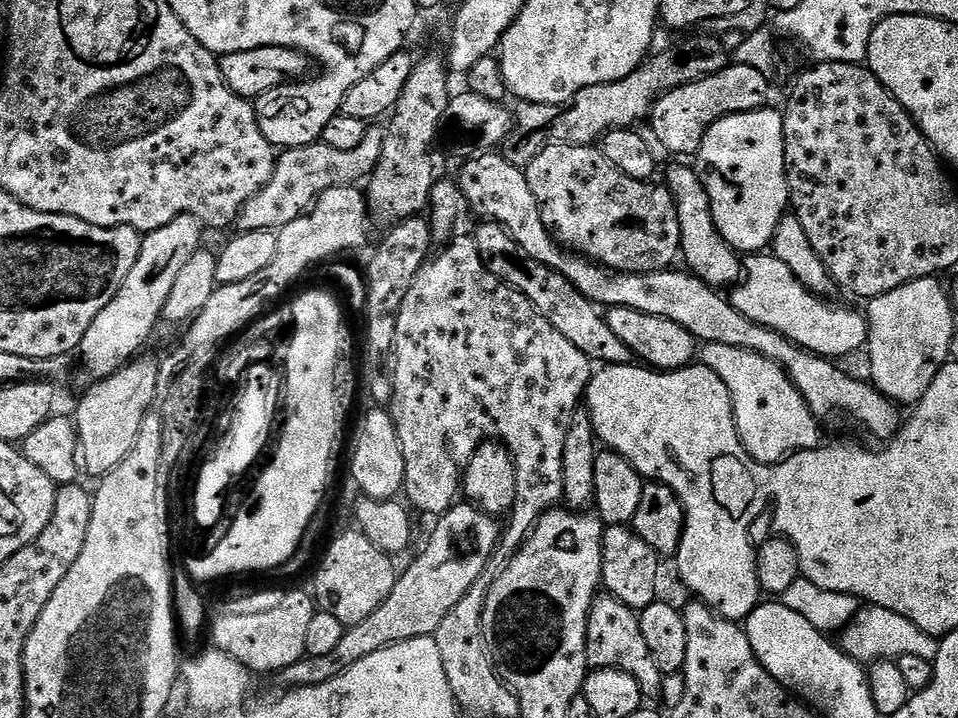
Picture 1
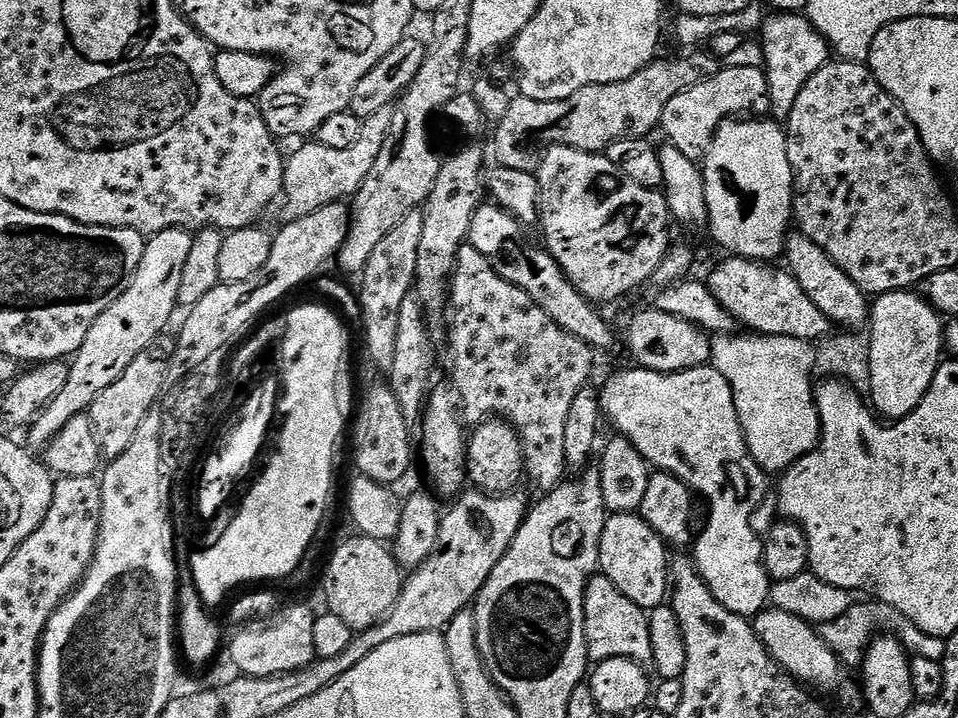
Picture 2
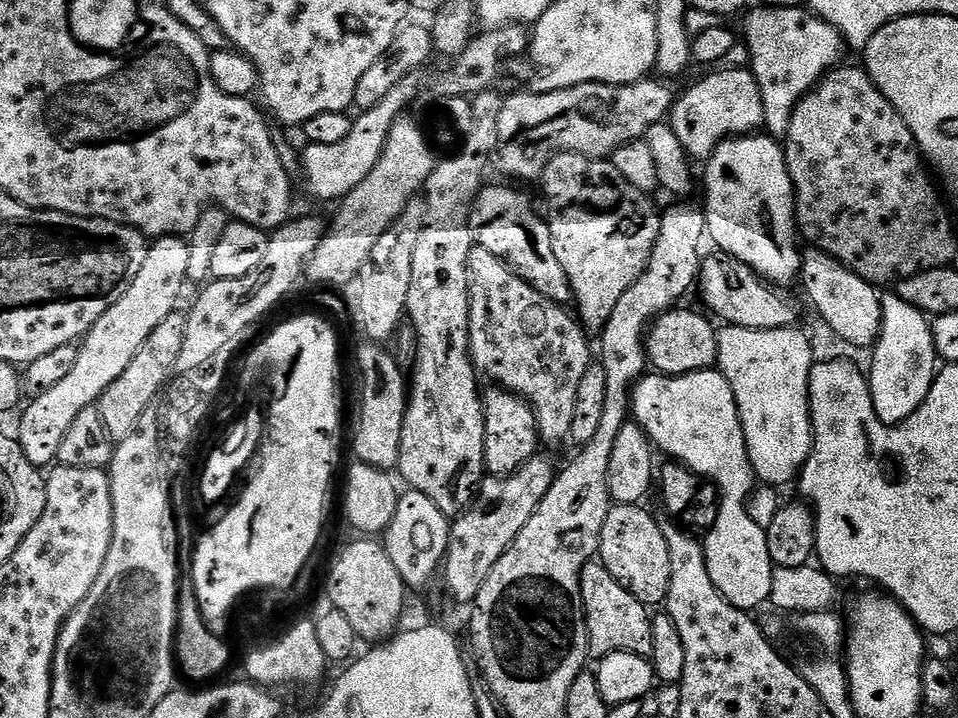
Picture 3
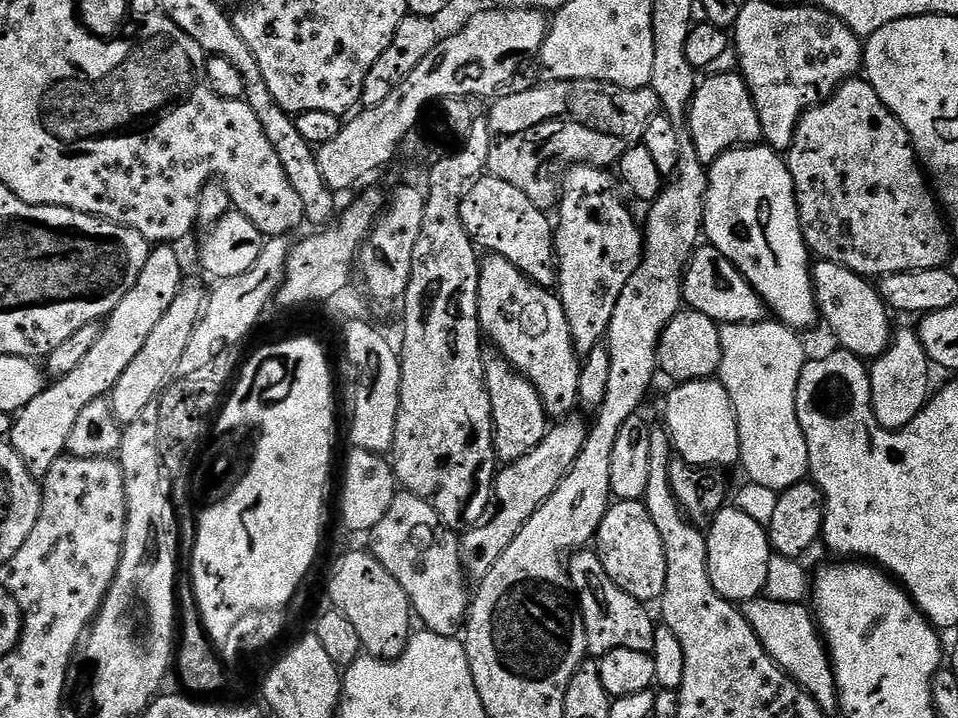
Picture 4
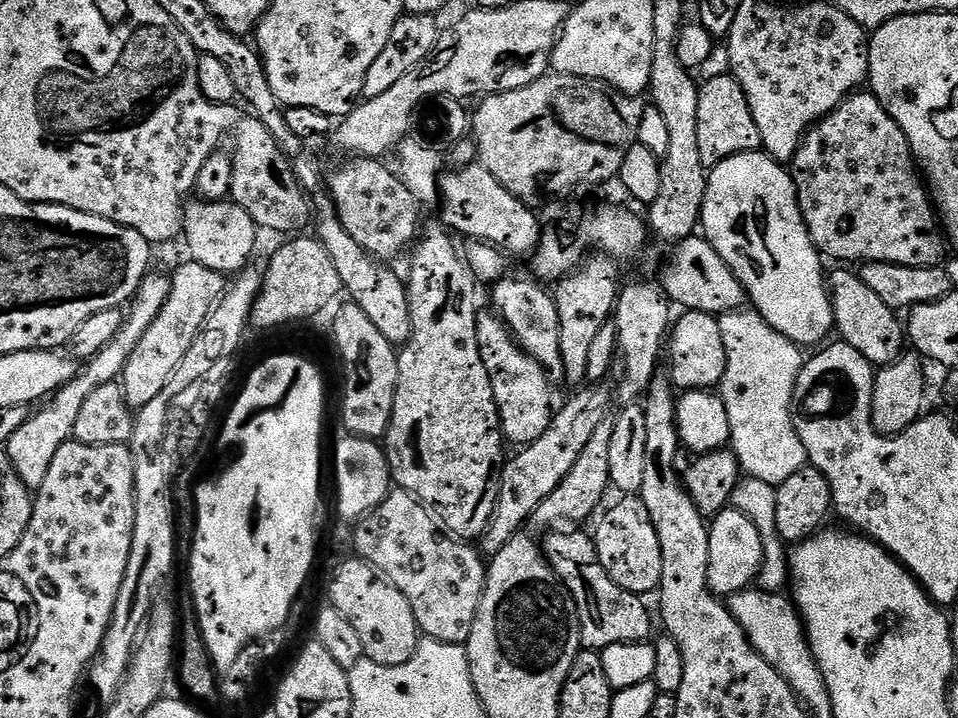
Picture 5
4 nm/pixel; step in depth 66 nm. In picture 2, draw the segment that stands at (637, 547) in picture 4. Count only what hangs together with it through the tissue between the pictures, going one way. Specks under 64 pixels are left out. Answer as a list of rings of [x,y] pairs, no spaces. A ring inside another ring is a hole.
[[[611,513],[604,522],[600,539],[601,573],[644,611],[661,607],[670,592],[670,555],[668,546],[639,513]]]

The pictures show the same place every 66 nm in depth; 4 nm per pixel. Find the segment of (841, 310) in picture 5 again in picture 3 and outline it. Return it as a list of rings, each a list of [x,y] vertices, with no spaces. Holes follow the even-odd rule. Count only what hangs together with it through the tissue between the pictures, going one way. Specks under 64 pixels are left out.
[[[819,250],[803,253],[798,284],[804,287],[812,308],[828,323],[828,328],[844,344],[852,348],[871,349],[880,338],[884,305],[877,285],[866,282],[844,264]]]

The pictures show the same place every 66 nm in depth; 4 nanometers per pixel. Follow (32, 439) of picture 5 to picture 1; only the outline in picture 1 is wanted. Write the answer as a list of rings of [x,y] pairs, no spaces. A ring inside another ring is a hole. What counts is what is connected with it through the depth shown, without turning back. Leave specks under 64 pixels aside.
[[[176,216],[174,222],[147,233],[141,239],[138,262],[134,262],[134,270],[126,274],[122,290],[114,294],[110,306],[106,306],[106,310],[102,310],[102,314],[98,314],[94,322],[90,322],[86,334],[82,334],[78,360],[80,356],[93,381],[110,378],[119,368],[123,368],[143,353],[140,351],[143,350],[144,343],[155,334],[156,323],[161,323],[166,298],[170,298],[170,290],[178,278],[178,273],[202,246],[200,231],[202,225],[198,218]]]

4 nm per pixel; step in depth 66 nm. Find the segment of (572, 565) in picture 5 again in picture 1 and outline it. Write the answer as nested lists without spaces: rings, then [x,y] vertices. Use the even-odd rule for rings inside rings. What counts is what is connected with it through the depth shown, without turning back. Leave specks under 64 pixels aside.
[[[600,594],[592,602],[586,626],[586,658],[589,669],[617,668],[622,670],[626,674],[630,674],[630,678],[634,678],[634,682],[638,682],[642,694],[649,701],[660,700],[664,673],[658,670],[658,666],[650,654],[650,646],[646,646],[646,637],[642,634],[638,612],[631,609],[630,606],[624,605],[614,596]]]

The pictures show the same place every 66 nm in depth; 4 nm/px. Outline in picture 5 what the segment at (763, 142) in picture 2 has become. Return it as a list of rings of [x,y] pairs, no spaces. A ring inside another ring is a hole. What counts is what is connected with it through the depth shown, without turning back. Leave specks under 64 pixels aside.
[[[763,150],[743,152],[726,158],[716,168],[711,169],[708,172],[700,222],[704,239],[712,243],[722,262],[730,266],[730,270],[743,286],[750,304],[752,300],[751,307],[768,325],[778,330],[778,334],[801,346],[820,346],[829,339],[828,331],[833,331],[836,319],[832,309],[832,297],[828,295],[825,261],[806,230],[792,173],[781,161],[773,160]]]

